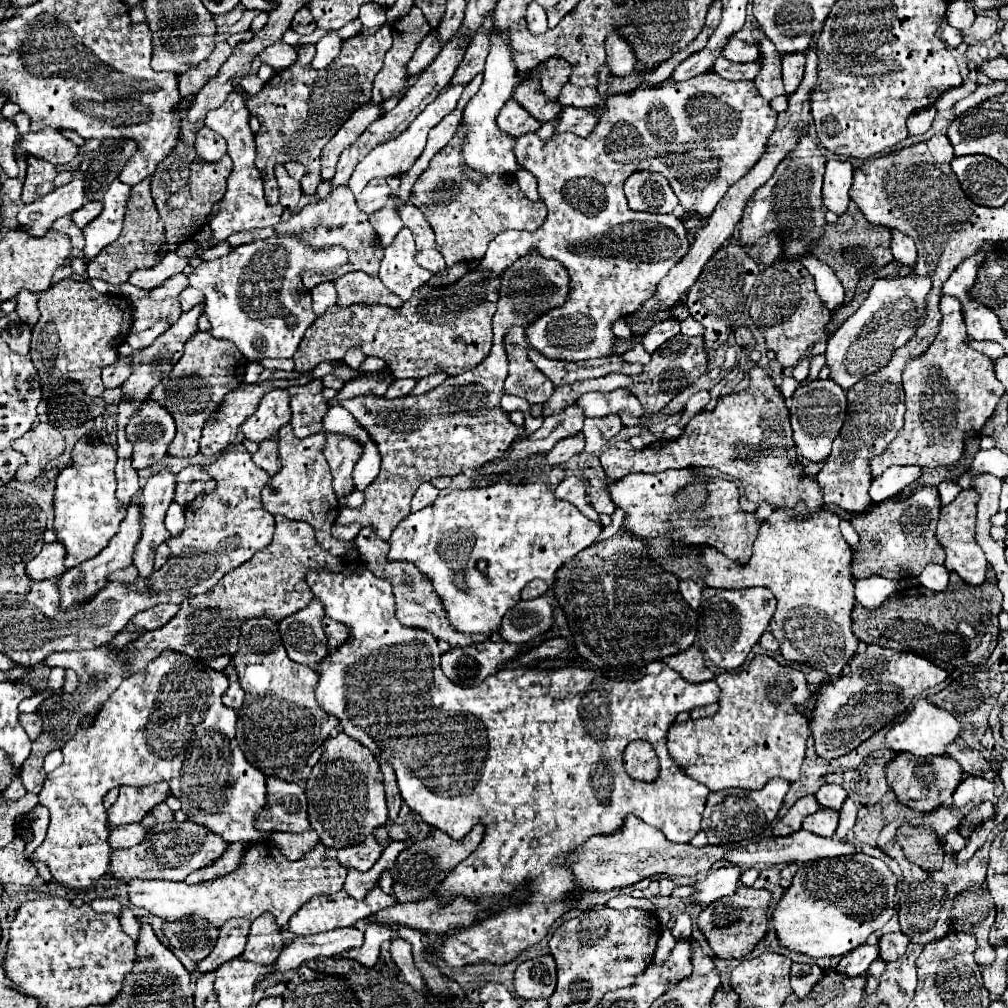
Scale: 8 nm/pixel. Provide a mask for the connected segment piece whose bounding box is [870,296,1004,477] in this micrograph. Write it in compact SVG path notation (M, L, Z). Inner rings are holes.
M944 296L940 301L942 323L934 345L918 359L908 361L904 369L904 393L906 393L906 425L894 437L894 441L878 455L870 459L870 475L882 475L890 465L918 465L918 467L942 467L956 465L962 457L964 437L980 435L980 429L994 413L1000 397L1004 395L1002 383L994 377L992 359L966 345L966 327L962 319L962 306L958 299Z

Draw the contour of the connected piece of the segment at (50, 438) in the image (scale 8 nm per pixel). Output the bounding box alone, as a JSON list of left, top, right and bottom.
[12,423,64,481]

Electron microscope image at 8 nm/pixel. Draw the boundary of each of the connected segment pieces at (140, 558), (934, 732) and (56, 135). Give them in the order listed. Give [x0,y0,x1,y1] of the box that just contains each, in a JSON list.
[[134,469,176,579],[884,699,960,757],[18,127,78,165]]

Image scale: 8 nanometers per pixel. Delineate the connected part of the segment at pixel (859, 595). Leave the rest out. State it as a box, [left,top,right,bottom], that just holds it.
[854,577,892,605]

